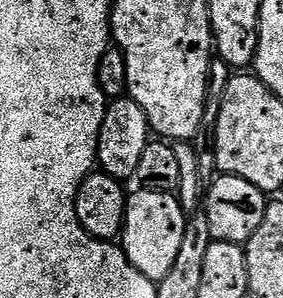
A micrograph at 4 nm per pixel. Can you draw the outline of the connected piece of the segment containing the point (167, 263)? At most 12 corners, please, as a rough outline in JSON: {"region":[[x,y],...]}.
{"region":[[132,191],[121,247],[145,278],[163,280],[188,213],[178,195]]}

